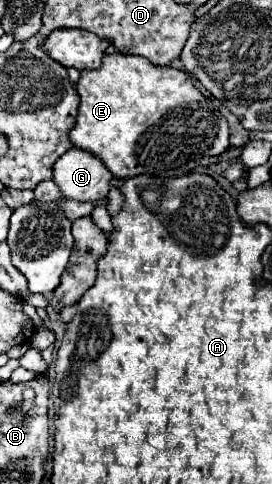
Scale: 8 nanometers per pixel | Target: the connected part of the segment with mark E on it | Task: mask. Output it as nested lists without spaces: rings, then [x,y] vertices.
[[[111,53],[111,55],[103,57],[103,65],[99,69],[81,71],[81,79],[77,83],[77,91],[79,91],[79,97],[81,97],[81,105],[79,105],[79,113],[77,113],[77,123],[71,129],[69,137],[71,137],[75,147],[81,147],[81,149],[87,149],[89,153],[95,153],[105,163],[105,167],[119,179],[127,179],[127,177],[135,177],[135,175],[157,175],[157,177],[161,175],[163,177],[169,171],[179,169],[179,167],[183,167],[183,165],[187,165],[191,161],[197,161],[201,157],[217,157],[229,147],[229,125],[227,125],[227,119],[223,115],[219,115],[219,111],[213,109],[213,105],[215,105],[213,99],[205,97],[195,87],[195,83],[191,81],[191,75],[187,71],[173,69],[173,67],[157,67],[157,65],[149,63],[145,57],[137,57],[137,55]]]

